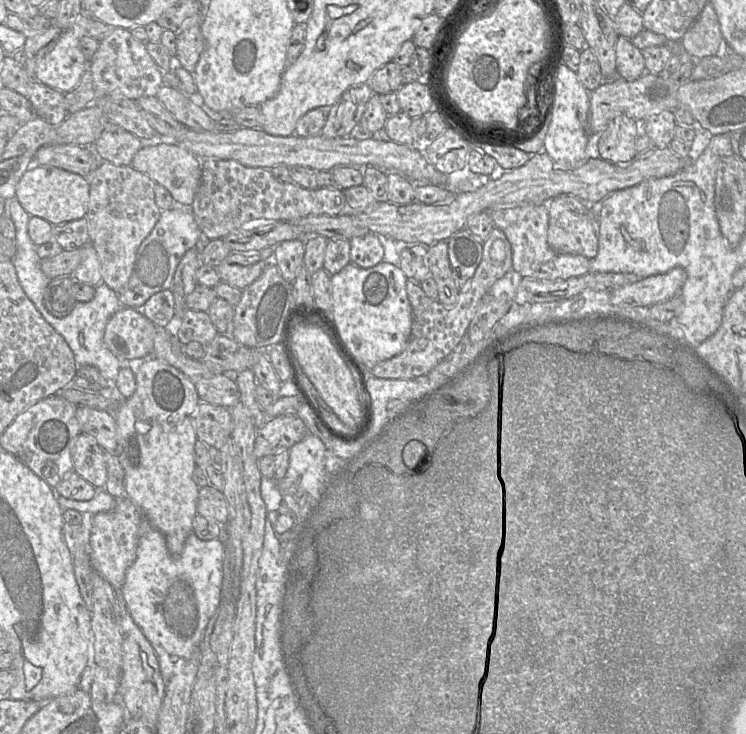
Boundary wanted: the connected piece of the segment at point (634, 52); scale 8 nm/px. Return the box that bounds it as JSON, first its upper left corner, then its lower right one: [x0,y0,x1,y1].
[615,36,646,80]

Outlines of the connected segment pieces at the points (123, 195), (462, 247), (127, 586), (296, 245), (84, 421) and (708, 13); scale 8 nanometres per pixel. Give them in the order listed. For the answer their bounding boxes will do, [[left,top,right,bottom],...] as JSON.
[[84,162,161,293],[447,228,483,287],[120,527,225,685],[274,239,305,282],[76,407,117,453],[681,2,725,59]]

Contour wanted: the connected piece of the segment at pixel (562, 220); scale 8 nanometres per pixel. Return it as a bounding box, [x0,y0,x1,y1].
[543,195,598,259]

